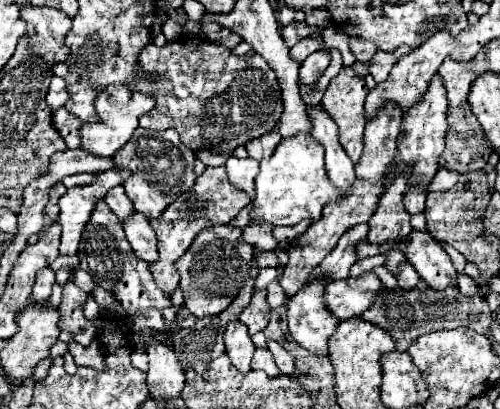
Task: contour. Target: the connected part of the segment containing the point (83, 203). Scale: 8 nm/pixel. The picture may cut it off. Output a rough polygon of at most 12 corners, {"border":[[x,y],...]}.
{"border":[[107,170],[59,200],[59,254],[77,254],[89,214],[109,188],[129,176]]}

